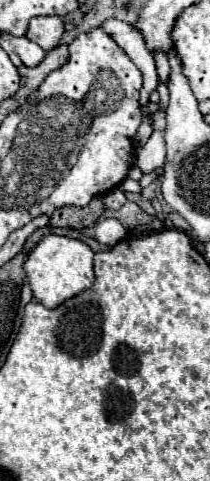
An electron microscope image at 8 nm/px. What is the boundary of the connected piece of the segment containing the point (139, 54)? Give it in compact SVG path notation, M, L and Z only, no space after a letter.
M106 20L102 22L102 30L130 56L130 60L140 68L142 78L144 78L144 86L140 90L140 106L148 106L150 104L150 94L156 90L158 86L158 74L156 74L156 64L154 58L150 54L150 50L146 48L146 42L142 40L142 34L130 26L128 22L112 22L112 26L106 26Z

